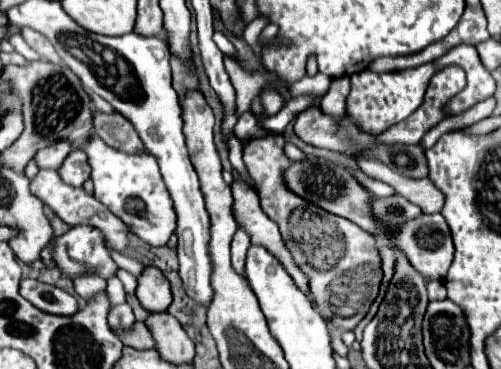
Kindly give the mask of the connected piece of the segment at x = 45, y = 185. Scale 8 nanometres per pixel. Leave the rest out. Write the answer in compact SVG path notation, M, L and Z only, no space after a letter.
M52 169L38 171L38 175L30 181L30 193L36 195L44 205L48 205L66 225L70 225L70 227L76 227L76 225L92 225L92 227L100 229L104 233L104 241L106 241L106 245L108 245L110 251L124 253L130 247L128 227L114 213L110 213L98 199L94 199L90 193L86 193L84 189L64 185L56 171L52 171Z

